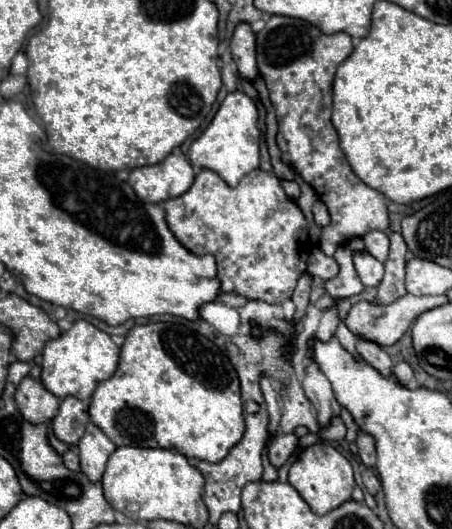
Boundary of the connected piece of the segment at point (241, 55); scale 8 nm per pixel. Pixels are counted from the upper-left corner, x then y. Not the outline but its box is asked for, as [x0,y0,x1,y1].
[231,23,257,81]

